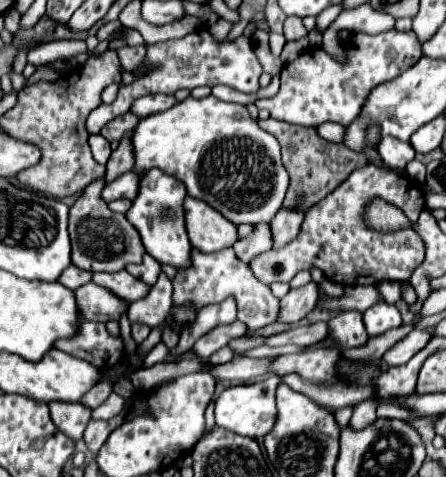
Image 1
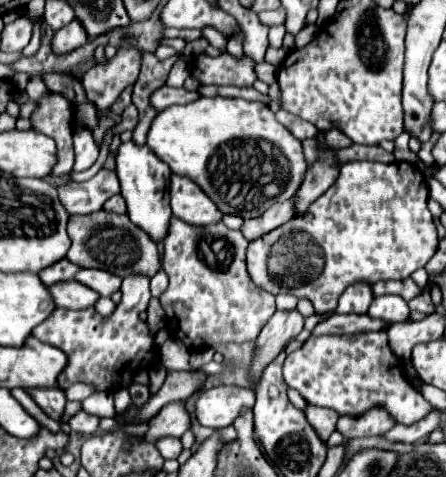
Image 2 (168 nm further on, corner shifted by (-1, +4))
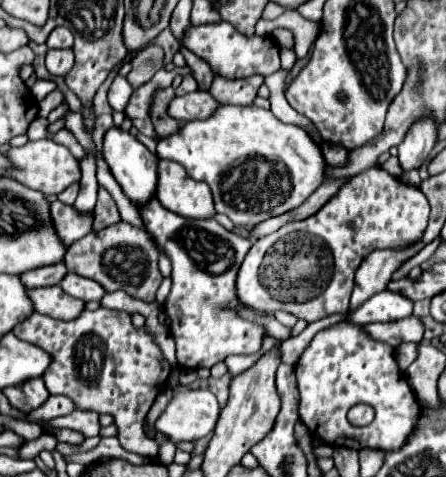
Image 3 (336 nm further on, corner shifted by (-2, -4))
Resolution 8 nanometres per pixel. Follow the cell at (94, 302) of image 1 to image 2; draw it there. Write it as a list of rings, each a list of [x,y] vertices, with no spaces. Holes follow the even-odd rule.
[[[76,280],[64,282],[64,284],[54,284],[50,286],[52,298],[56,300],[56,304],[60,308],[68,308],[68,310],[84,310],[84,308],[94,308],[94,304],[98,302],[100,294]]]

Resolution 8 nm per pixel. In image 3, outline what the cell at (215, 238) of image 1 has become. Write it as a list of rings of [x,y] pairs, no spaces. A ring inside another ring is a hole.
[[[159,160],[155,196],[167,210],[185,218],[211,218],[215,214],[209,186],[189,178],[185,168],[173,160]]]

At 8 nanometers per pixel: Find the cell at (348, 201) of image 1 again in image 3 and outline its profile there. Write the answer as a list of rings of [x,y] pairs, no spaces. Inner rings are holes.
[[[373,166],[353,176],[343,186],[343,190],[331,202],[327,202],[317,214],[299,222],[291,222],[279,232],[259,238],[251,246],[251,250],[247,252],[247,258],[239,268],[237,284],[235,284],[237,300],[245,308],[251,308],[257,312],[275,314],[277,310],[285,310],[305,322],[315,322],[325,316],[345,312],[349,310],[353,274],[363,262],[363,258],[377,248],[399,248],[405,244],[413,244],[415,240],[421,238],[421,232],[425,232],[425,224],[429,216],[429,202],[425,200],[419,188],[403,186],[383,168]]]

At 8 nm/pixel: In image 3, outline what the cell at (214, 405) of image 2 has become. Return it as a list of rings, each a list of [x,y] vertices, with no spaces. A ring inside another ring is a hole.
[[[177,390],[155,420],[155,430],[169,442],[195,442],[207,436],[219,416],[217,398],[209,390]]]

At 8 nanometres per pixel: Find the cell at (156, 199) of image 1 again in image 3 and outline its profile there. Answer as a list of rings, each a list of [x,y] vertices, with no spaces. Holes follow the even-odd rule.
[[[111,126],[103,138],[103,156],[105,156],[105,162],[109,164],[111,174],[121,184],[123,192],[135,206],[145,204],[145,200],[149,200],[149,196],[155,194],[155,186],[157,186],[155,176],[157,176],[159,158],[155,154],[151,154],[133,134],[121,130],[119,126]]]

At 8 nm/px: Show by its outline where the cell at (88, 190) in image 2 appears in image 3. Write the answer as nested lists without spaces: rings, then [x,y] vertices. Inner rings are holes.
[[[55,200],[51,204],[51,218],[53,218],[53,226],[57,232],[57,238],[61,240],[61,244],[65,248],[69,248],[75,240],[81,240],[83,236],[87,236],[91,232],[91,214],[79,214],[73,206],[61,204],[59,200]]]

